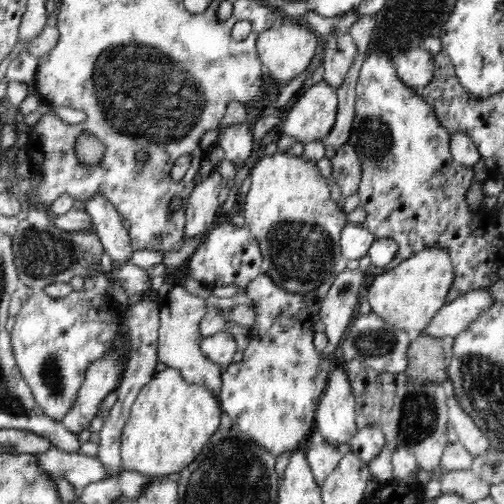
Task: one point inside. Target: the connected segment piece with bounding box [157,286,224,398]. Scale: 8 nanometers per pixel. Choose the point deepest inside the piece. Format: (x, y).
(179, 342)

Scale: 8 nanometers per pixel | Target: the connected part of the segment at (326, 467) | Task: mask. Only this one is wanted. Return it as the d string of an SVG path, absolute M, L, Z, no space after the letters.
M326 442L314 444L305 452L309 467L313 472L316 485L321 487L329 474L338 466L342 458L342 451L335 445Z

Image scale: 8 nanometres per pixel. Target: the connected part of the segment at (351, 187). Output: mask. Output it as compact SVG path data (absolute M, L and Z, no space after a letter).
M348 142L338 150L330 160L332 176L342 192L342 199L358 193L358 186L362 180L362 163L356 149Z

